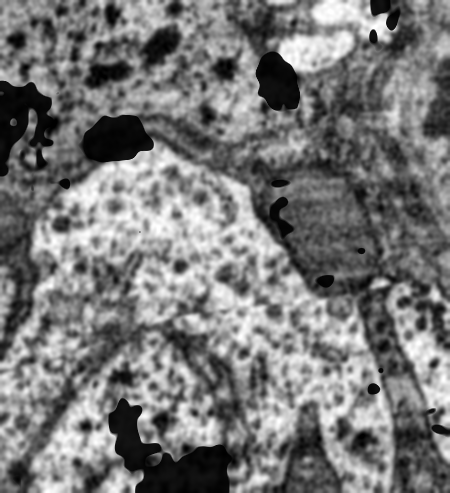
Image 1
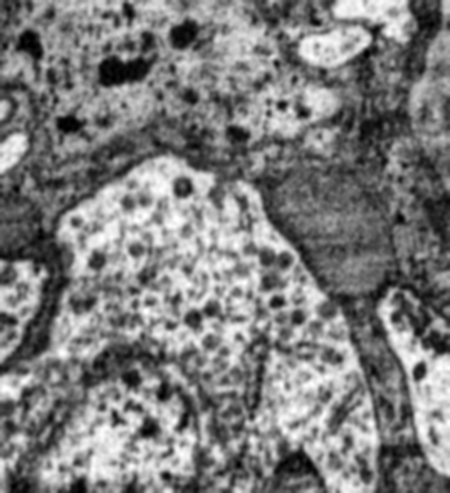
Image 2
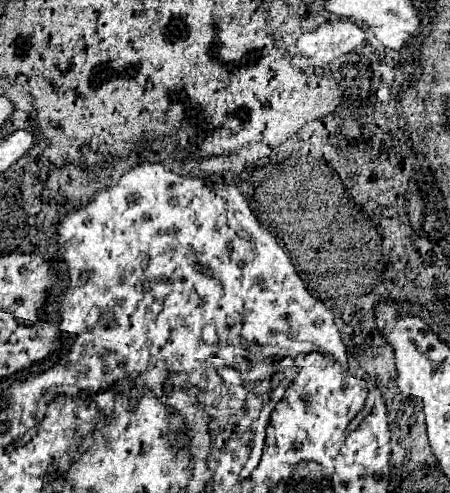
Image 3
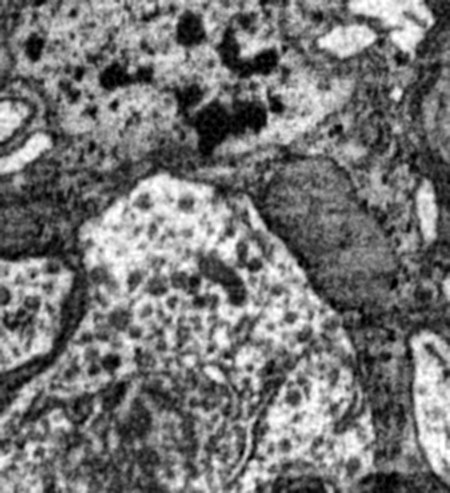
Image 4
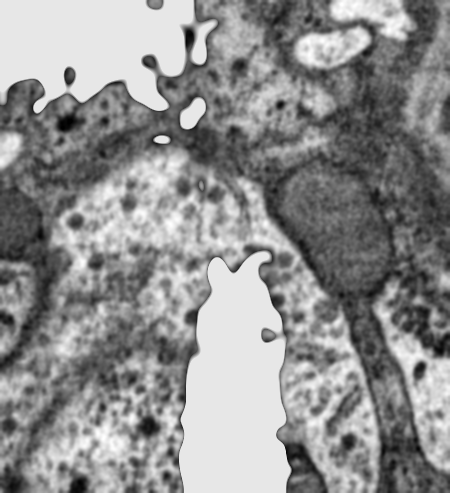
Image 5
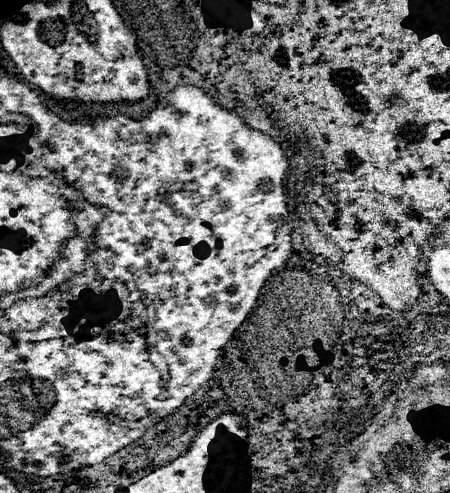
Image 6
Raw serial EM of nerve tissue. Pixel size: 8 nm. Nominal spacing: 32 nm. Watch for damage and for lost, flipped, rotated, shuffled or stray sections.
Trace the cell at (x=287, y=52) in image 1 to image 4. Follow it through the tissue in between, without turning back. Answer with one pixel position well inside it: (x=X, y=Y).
(x=348, y=39)

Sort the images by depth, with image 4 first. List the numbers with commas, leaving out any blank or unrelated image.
4, 3, 6, 2, 5, 1

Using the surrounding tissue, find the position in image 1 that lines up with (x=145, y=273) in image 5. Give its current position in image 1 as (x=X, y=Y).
(x=131, y=276)

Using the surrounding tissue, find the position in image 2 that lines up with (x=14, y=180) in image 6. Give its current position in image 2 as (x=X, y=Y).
(x=87, y=419)

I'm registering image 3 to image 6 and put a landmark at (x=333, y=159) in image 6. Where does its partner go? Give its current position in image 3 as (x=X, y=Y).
(x=170, y=113)

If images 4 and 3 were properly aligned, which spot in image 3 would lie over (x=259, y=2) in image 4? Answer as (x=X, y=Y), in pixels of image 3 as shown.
(x=247, y=1)

